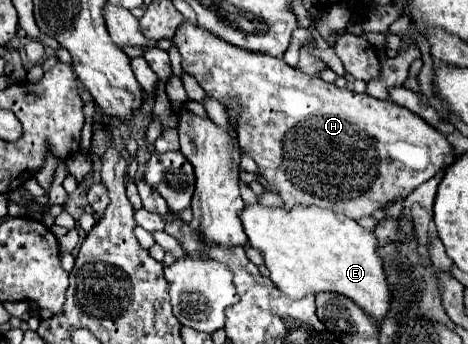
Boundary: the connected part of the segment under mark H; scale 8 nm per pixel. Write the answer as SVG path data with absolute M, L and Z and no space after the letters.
M190 20L180 24L174 42L182 54L182 68L198 80L208 96L216 98L220 104L238 102L238 144L242 152L256 160L260 174L270 184L268 190L278 194L284 206L316 204L358 220L370 216L384 206L384 202L392 202L392 198L408 196L414 188L436 176L444 160L452 156L452 146L446 136L404 106L346 88L340 90L318 76L290 68L282 58L248 52L226 40L220 42L216 34Z

